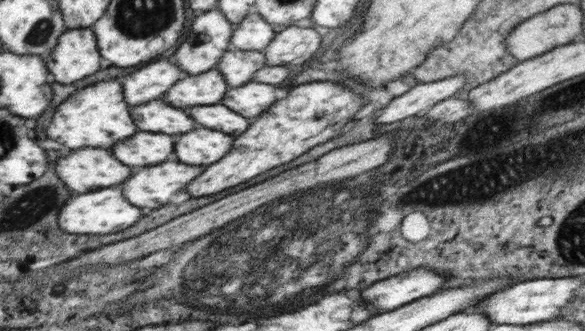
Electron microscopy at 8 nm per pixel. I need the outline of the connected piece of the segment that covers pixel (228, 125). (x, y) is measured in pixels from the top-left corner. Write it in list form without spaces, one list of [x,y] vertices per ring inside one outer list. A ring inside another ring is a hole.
[[[222,104],[196,106],[196,108],[188,108],[186,112],[192,112],[192,118],[200,126],[204,126],[204,128],[216,128],[216,130],[228,132],[228,134],[242,134],[250,126],[250,122],[244,116],[232,112],[230,108],[226,108]]]

